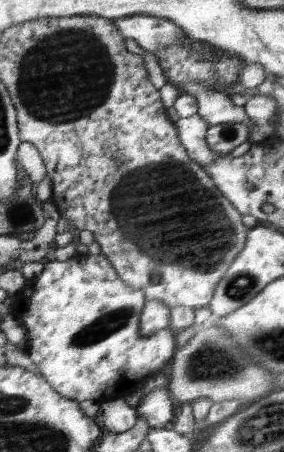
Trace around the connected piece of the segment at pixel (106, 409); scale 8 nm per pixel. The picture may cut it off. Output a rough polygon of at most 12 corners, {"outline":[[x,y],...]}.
{"outline":[[123,397],[100,401],[107,433],[132,429],[135,408]]}

